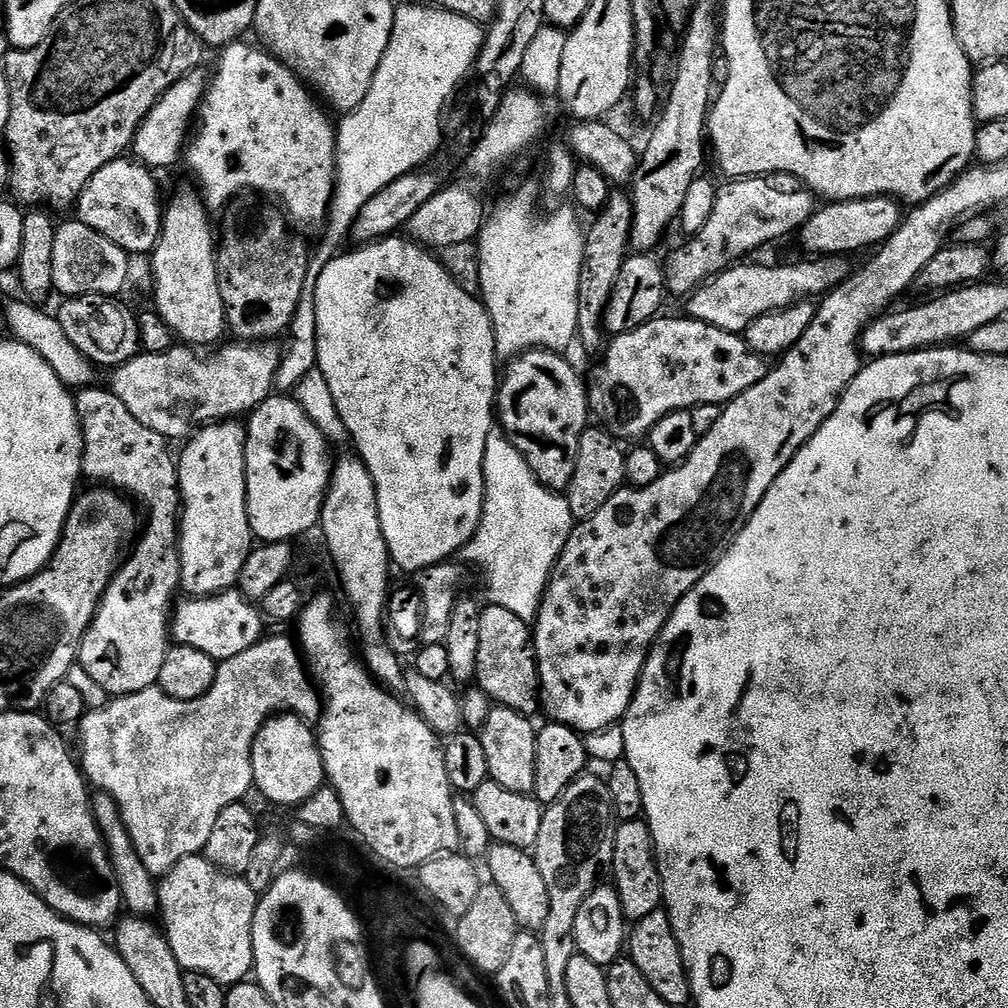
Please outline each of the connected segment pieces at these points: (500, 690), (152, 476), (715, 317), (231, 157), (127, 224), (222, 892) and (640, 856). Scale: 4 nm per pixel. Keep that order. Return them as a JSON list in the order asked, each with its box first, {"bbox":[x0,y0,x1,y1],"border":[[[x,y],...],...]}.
[{"bbox":[475,603,541,718],"border":[[[494,603],[480,609],[475,683],[499,707],[521,712],[529,718],[541,711],[540,671],[536,665],[533,629],[529,621],[518,618],[518,614],[510,614],[510,610]]]},{"bbox":[75,387,182,698],"border":[[[100,387],[81,388],[75,393],[80,425],[84,431],[83,475],[87,479],[89,476],[92,482],[127,494],[137,505],[144,504],[144,512],[148,515],[148,521],[145,524],[143,521],[142,531],[131,549],[132,557],[130,552],[116,569],[115,576],[100,597],[96,617],[80,644],[78,663],[90,678],[96,679],[108,691],[109,697],[115,698],[158,685],[162,662],[170,649],[170,625],[176,592],[181,591],[182,509],[180,473],[177,461],[168,453],[169,441],[162,434],[142,426],[142,422],[126,410],[112,391]]]},{"bbox":[686,256,850,334],"border":[[[825,256],[823,258],[804,258],[808,260],[804,260],[801,264],[748,264],[752,262],[736,262],[733,263],[731,268],[727,268],[725,272],[720,272],[718,275],[712,277],[711,280],[704,281],[703,284],[700,285],[699,288],[696,289],[695,292],[692,293],[691,296],[687,297],[686,304],[688,304],[688,312],[687,315],[694,320],[701,320],[702,322],[706,322],[710,326],[714,326],[718,330],[726,330],[727,332],[734,332],[737,334],[743,334],[748,328],[748,324],[750,322],[754,322],[758,318],[762,318],[767,312],[777,312],[779,308],[788,308],[791,304],[797,304],[800,300],[805,298],[820,298],[825,294],[832,291],[834,288],[840,287],[841,284],[844,283],[845,280],[848,279],[850,275],[850,267],[848,268],[847,259],[844,256]]]},{"bbox":[186,43,336,225],"border":[[[244,43],[225,44],[223,48],[219,49],[220,65],[217,66],[216,73],[211,73],[208,87],[204,93],[204,100],[200,104],[198,127],[186,148],[188,168],[196,175],[197,182],[201,184],[199,187],[202,189],[202,199],[209,209],[223,209],[229,200],[241,195],[245,190],[251,190],[256,194],[265,192],[268,196],[277,196],[281,204],[279,204],[279,207],[293,225],[295,225],[294,223],[323,225],[327,221],[328,210],[332,207],[332,196],[336,193],[336,124],[334,120],[327,116],[329,113],[321,107],[317,97],[309,91],[304,81],[291,68],[287,68],[282,61],[277,60],[271,52],[263,47],[255,46],[256,48],[251,48],[250,45]]]},{"bbox":[78,160,156,254],"border":[[[112,160],[102,166],[94,178],[90,178],[78,201],[78,219],[81,224],[110,238],[110,242],[114,242],[122,251],[148,254],[156,247],[154,228],[152,232],[152,208],[148,205],[152,200],[153,173],[145,165],[129,160]]]},{"bbox":[158,854,258,986],"border":[[[202,854],[187,856],[159,877],[158,898],[162,931],[185,972],[206,974],[225,986],[249,979],[256,963],[252,931],[258,895],[243,875],[223,872]]]},{"bbox":[610,820,664,922],"border":[[[626,820],[617,823],[614,834],[614,858],[610,869],[611,883],[622,902],[622,914],[625,921],[635,922],[646,918],[646,914],[661,911],[664,903],[664,887],[660,881],[660,871],[656,861],[656,847],[648,829],[648,821]]]}]

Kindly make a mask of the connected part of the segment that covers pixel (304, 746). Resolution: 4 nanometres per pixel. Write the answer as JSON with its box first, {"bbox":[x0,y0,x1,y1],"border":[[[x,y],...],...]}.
{"bbox":[252,714,326,806],"border":[[[281,714],[273,716],[271,720],[265,722],[262,730],[258,730],[258,734],[254,738],[254,746],[252,747],[252,782],[255,791],[257,793],[260,791],[272,804],[299,806],[302,802],[306,802],[306,798],[313,796],[319,788],[325,787],[326,777],[318,736],[313,729],[311,732],[308,728],[311,728],[309,721],[302,720],[300,717],[291,714]]]}

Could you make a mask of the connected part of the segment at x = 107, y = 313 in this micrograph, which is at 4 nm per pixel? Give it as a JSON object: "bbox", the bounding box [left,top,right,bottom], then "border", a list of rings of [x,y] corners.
{"bbox":[58,296,141,370],"border":[[[70,296],[63,301],[58,319],[66,338],[97,366],[105,364],[108,370],[141,355],[140,321],[137,313],[120,305],[119,299],[110,296]]]}

